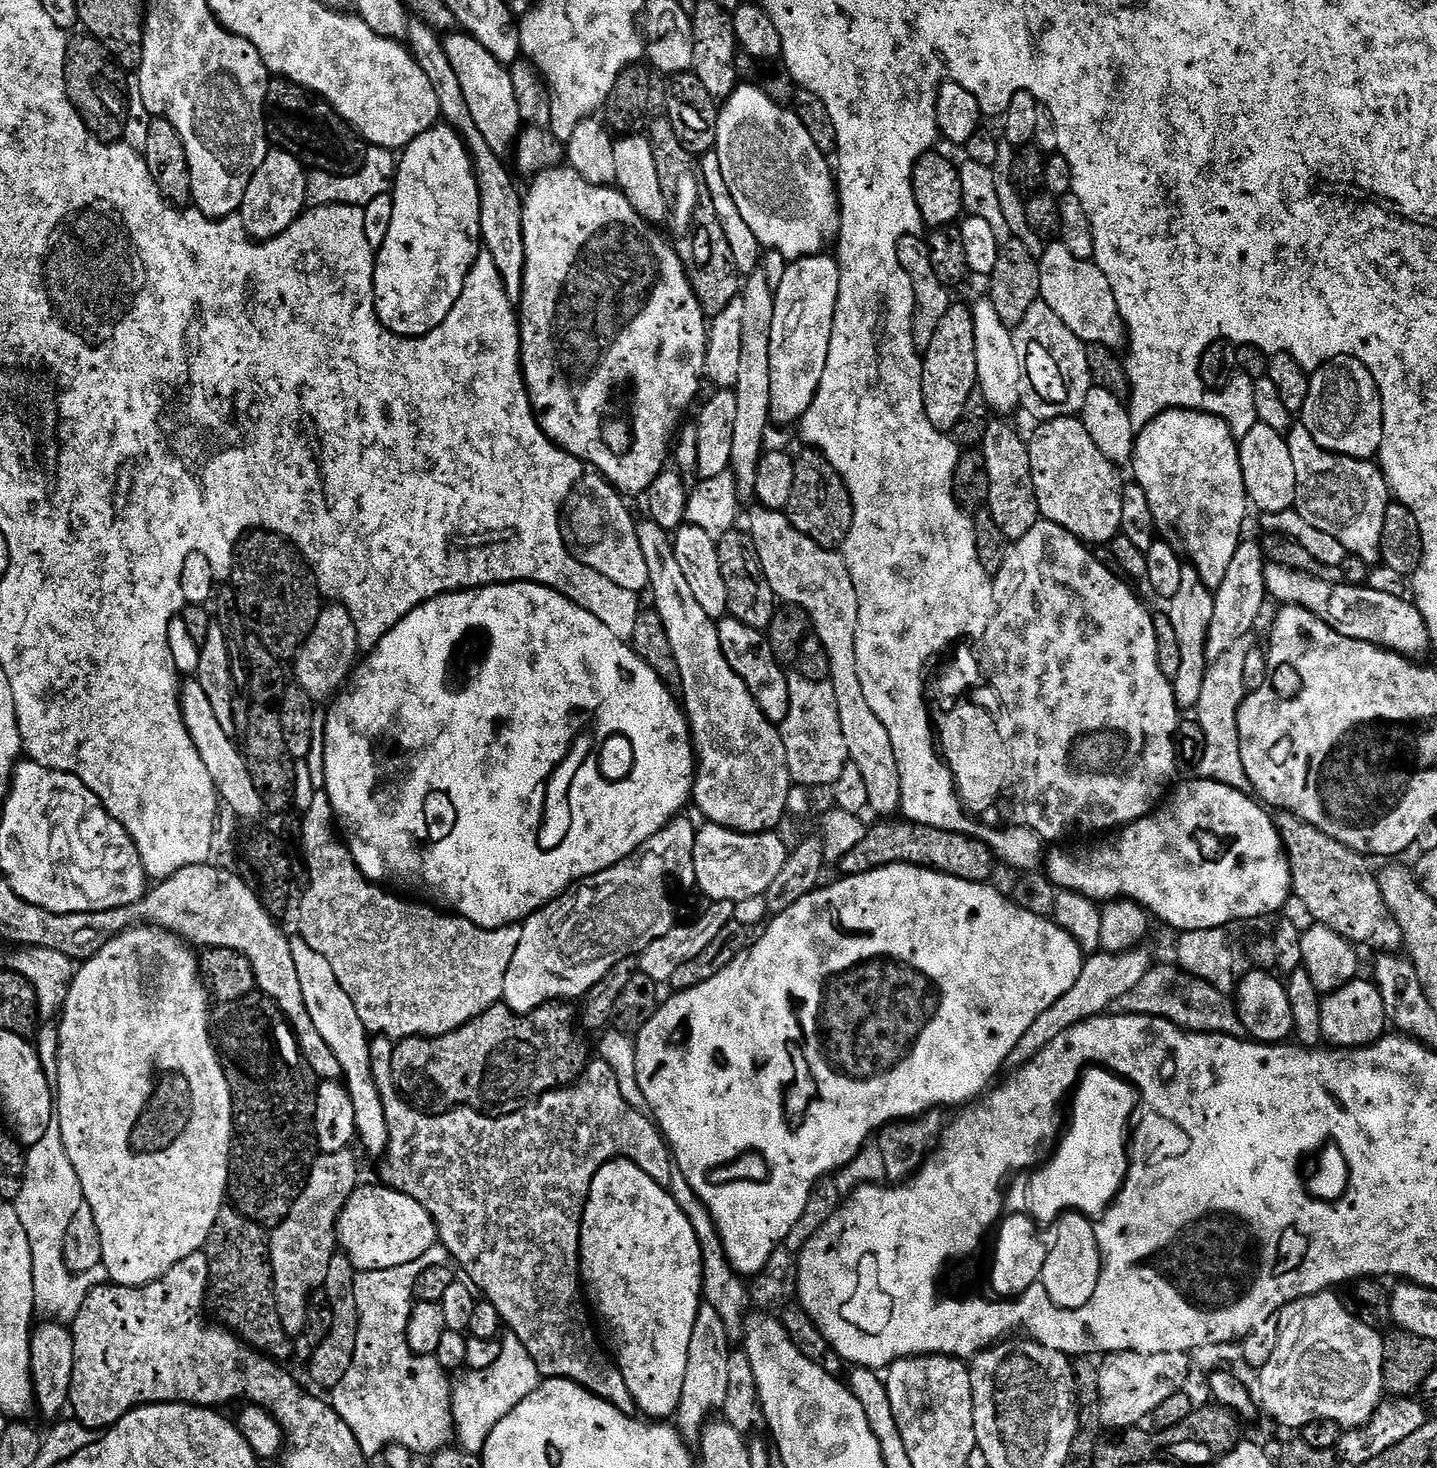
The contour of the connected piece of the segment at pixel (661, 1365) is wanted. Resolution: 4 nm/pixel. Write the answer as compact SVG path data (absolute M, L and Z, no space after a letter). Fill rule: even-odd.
M636 1162L610 1164L600 1173L590 1227L584 1238L584 1266L595 1303L596 1300L600 1303L600 1316L617 1344L614 1352L633 1401L638 1408L640 1404L642 1411L652 1415L649 1417L668 1418L684 1401L684 1387L694 1364L692 1339L696 1336L700 1299L703 1301L706 1296L706 1252L700 1249L700 1236L691 1218L680 1209L679 1202L663 1183L656 1188L658 1183L660 1180L646 1169L636 1172Z

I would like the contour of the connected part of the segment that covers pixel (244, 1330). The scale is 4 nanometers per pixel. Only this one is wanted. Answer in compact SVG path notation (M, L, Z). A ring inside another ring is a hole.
M225 1207L214 1233L216 1253L211 1253L212 1280L214 1281L214 1296L220 1299L224 1309L220 1316L229 1329L235 1330L245 1345L259 1350L272 1358L282 1358L288 1352L290 1337L284 1331L284 1323L280 1317L280 1307L276 1301L276 1282L272 1274L272 1253L270 1251L270 1236L265 1229L252 1221L249 1216L242 1215L235 1207Z

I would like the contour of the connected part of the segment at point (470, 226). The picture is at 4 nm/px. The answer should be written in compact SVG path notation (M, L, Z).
M437 123L435 128L431 128L426 134L422 134L414 142L410 142L407 148L403 149L401 158L394 168L394 183L390 188L390 195L394 202L394 218L390 221L390 230L386 233L386 242L375 253L376 269L372 275L372 298L376 305L376 318L384 325L388 331L396 336L405 338L426 338L442 322L446 322L446 314L454 310L454 302L464 289L466 278L474 266L477 256L482 251L482 241L480 239L480 195L476 185L476 173L472 166L472 156L468 152L468 147L464 145L464 139L457 134L454 129L447 124Z

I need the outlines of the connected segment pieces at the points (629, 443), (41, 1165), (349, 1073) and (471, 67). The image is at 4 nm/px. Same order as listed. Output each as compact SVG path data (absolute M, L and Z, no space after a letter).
M557 166L549 171L539 173L535 177L536 180L528 188L528 193L525 191L522 196L522 203L524 206L524 213L522 214L522 230L524 231L524 245L526 246L526 270L524 271L524 290L520 293L518 301L518 323L520 326L520 368L524 372L524 384L528 388L528 397L532 403L532 410L536 413L537 420L540 421L541 430L552 439L553 444L557 444L559 448L569 452L581 462L593 464L595 471L603 476L605 480L609 480L611 484L615 484L620 489L621 493L629 494L628 492L643 492L647 493L649 488L656 479L659 478L661 472L665 471L668 460L668 447L672 444L672 439L677 435L678 428L670 427L664 428L664 412L656 412L656 408L652 408L652 412L640 412L640 408L632 408L629 404L580 404L580 396L691 396L697 399L701 395L700 380L702 384L702 377L704 376L704 355L708 349L708 329L709 325L706 323L706 317L702 306L698 302L698 298L694 294L694 290L688 281L686 270L680 261L680 255L676 253L675 247L670 243L669 237L660 233L661 229L656 226L650 226L647 220L642 219L638 214L638 210L634 210L634 206L630 206L630 202L623 196L619 188L609 186L603 188L602 186L594 186L590 182L586 182L586 178L582 178L577 172L573 172L567 166Z
M53 1122L44 1137L27 1149L24 1183L20 1185L20 1194L15 1197L14 1203L32 1246L37 1309L48 1314L48 1302L70 1302L79 1309L86 1295L86 1287L80 1281L83 1279L73 1275L68 1267L66 1241L74 1214L78 1214L85 1204L84 1191L74 1170L74 1162L70 1162L70 1154L66 1154L59 1122Z
M303 938L292 944L292 953L298 966L304 1001L312 1011L314 1026L318 1026L318 1032L338 1058L341 1073L345 1079L346 1076L348 1078L346 1087L356 1114L359 1143L364 1143L364 1148L370 1155L383 1157L388 1151L390 1141L390 1119L382 1089L380 1090L372 1077L372 1052L368 1049L370 1033L364 1028L350 994L340 985L330 962L326 962L326 958L315 952Z
M453 30L447 33L443 37L443 42L446 58L450 58L450 66L454 66L454 74L458 74L458 82L462 86L462 94L466 94L466 106L470 106L470 118L474 118L474 126L478 126L478 130L482 130L482 138L486 138L490 150L496 156L507 157L507 152L509 155L514 141L522 131L520 100L516 97L516 84L512 81L511 74L508 73L511 71L505 65L500 64L498 58L494 58L494 54L490 54L490 50L486 50L486 46L482 46L474 37L469 36L463 30Z

